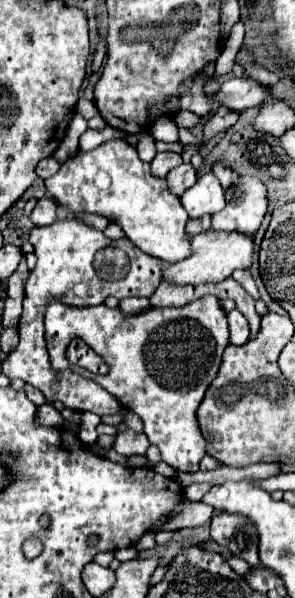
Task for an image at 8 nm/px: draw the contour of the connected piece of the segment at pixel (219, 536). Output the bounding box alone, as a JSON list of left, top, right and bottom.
[212,512,260,568]

